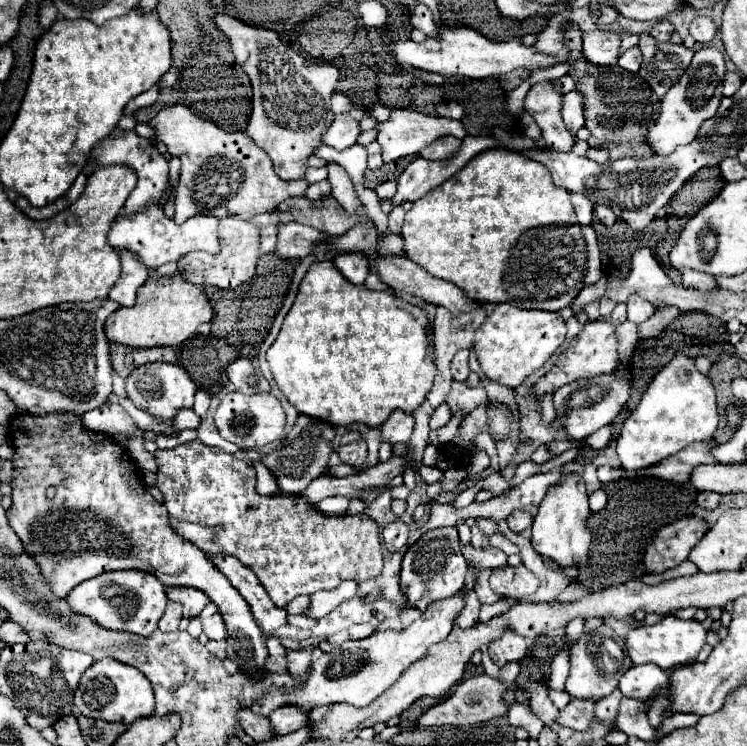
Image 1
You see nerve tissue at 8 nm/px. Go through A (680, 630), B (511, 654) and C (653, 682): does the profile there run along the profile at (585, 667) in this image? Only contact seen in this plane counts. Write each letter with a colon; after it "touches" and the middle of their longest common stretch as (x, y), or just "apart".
A: touches (627, 652)
B: apart
C: touches (621, 676)

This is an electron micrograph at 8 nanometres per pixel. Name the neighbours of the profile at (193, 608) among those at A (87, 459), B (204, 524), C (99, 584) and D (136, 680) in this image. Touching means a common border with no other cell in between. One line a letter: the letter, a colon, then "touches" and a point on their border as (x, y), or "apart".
A: touches (191, 587)
B: apart
C: touches (165, 594)
D: apart

